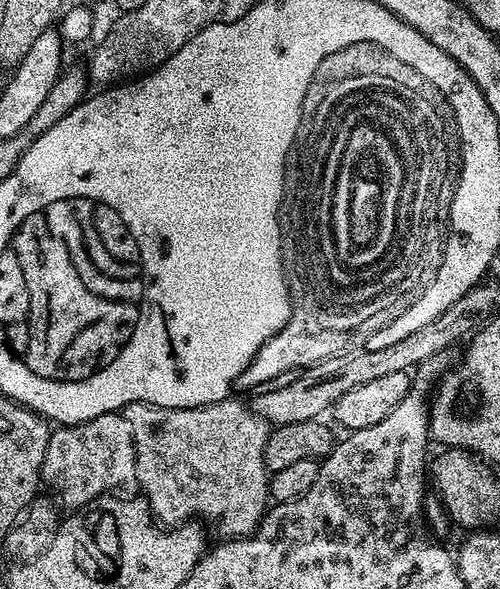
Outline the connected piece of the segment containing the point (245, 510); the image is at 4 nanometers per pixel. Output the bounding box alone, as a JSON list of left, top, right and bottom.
[122,397,270,539]

